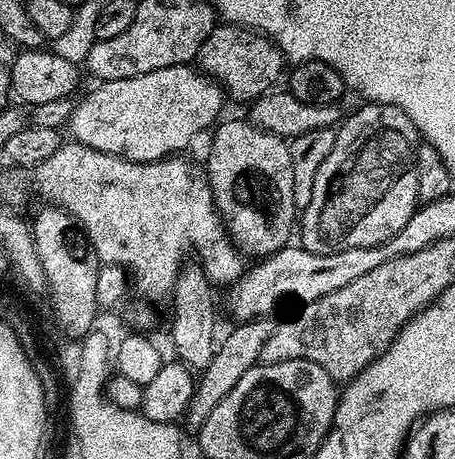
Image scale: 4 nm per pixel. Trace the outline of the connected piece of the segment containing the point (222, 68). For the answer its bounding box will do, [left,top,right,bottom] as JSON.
[198,22,286,102]

